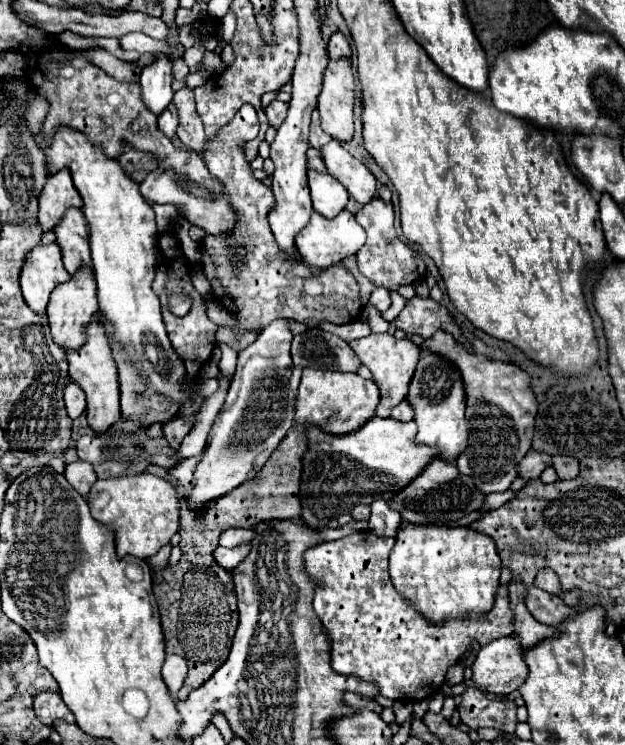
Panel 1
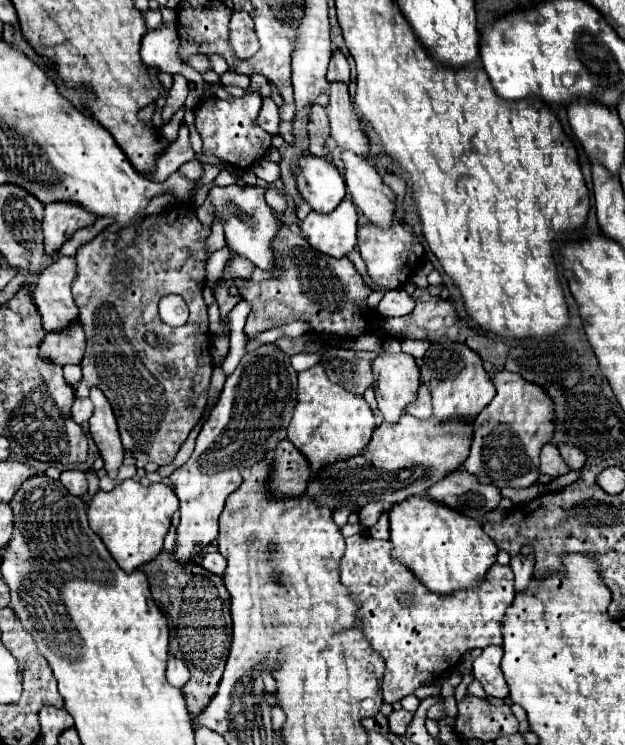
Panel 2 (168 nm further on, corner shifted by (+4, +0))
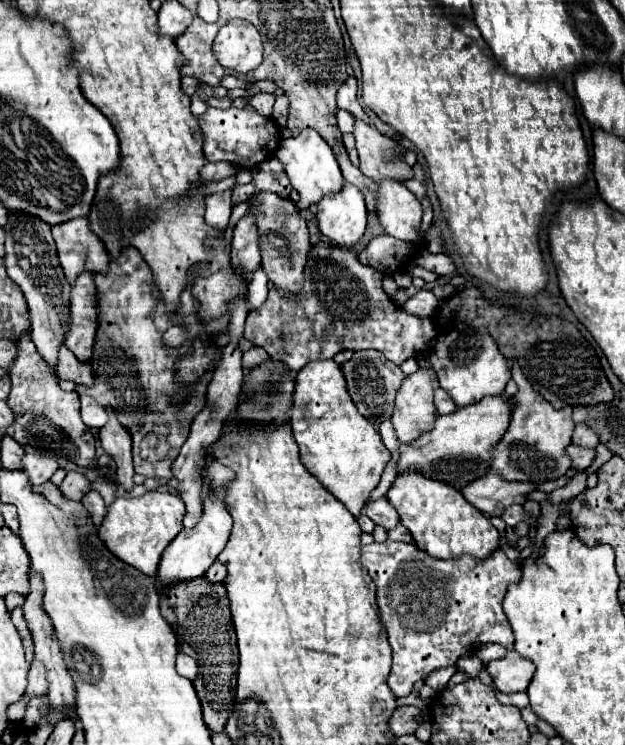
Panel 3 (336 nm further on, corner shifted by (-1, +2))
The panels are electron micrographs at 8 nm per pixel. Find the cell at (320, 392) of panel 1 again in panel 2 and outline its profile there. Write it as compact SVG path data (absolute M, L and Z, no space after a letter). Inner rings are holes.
M322 365L298 373L298 403L288 425L288 441L310 461L312 473L318 473L318 469L330 465L330 461L356 457L370 443L374 427L376 417L364 397L352 395L344 387L332 383Z

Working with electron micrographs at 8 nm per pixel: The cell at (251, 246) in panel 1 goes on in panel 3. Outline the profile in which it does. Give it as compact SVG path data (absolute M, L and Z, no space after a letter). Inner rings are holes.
M317 241L307 257L305 265L305 283L299 293L287 293L271 289L267 301L257 311L249 311L245 322L244 337L257 347L263 347L273 359L283 359L293 371L299 371L303 365L319 359L331 359L343 349L377 349L387 353L395 365L401 365L409 357L419 357L427 353L427 341L437 335L435 323L431 317L415 317L399 311L395 301L387 297L381 287L383 277L369 265L363 265L353 249L343 249L331 243Z

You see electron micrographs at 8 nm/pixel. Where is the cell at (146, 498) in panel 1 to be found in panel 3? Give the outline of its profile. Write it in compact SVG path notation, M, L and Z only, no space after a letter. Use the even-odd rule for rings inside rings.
M153 491L133 499L117 497L109 505L109 511L99 527L99 537L121 561L139 569L145 575L155 575L165 547L183 529L181 523L183 515L185 515L185 503L181 501L179 495L173 493Z

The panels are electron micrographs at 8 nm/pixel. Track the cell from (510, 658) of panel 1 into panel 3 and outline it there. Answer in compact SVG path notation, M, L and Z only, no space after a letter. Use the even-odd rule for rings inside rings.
M511 649L505 657L487 663L487 671L493 677L495 689L509 695L515 691L527 691L535 669L531 667L531 661L523 659L517 651Z

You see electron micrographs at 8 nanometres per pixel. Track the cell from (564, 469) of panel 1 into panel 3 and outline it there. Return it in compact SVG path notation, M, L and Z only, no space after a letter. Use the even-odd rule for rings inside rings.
M581 423L581 425L575 425L571 443L577 447L583 447L583 449L595 449L599 445L599 439L595 437L593 431L587 431L587 427L583 427L583 423Z

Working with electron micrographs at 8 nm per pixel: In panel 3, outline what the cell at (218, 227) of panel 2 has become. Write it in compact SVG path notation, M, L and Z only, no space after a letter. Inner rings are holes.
M250 182L248 185L238 185L232 189L232 202L233 204L238 205L240 199L248 199L255 191L255 185L253 182Z

